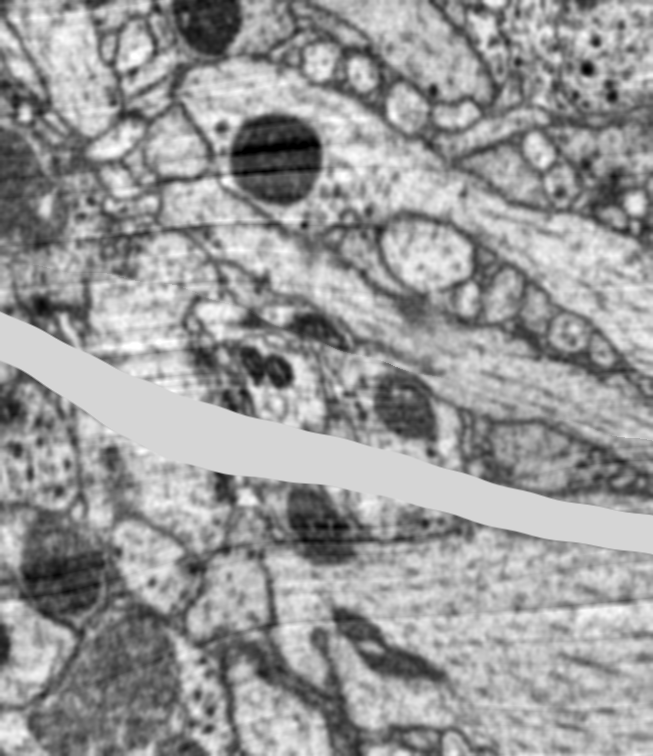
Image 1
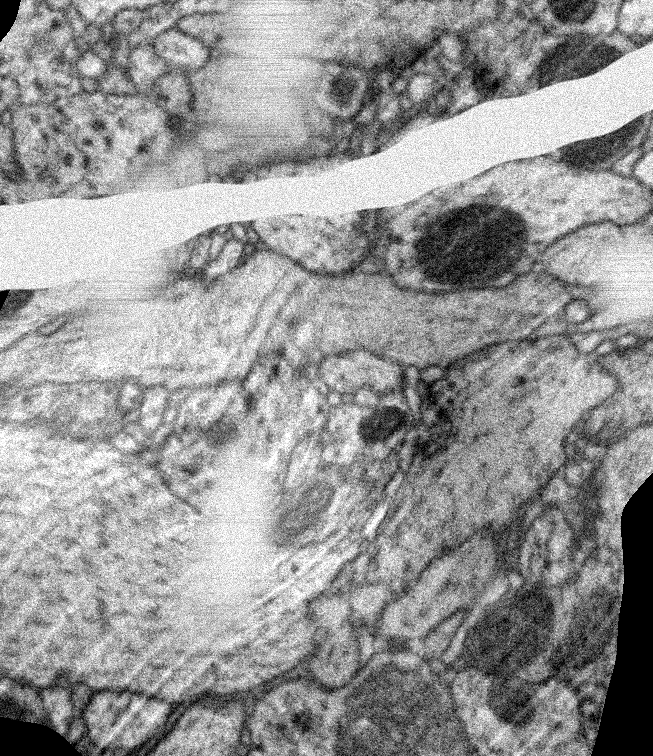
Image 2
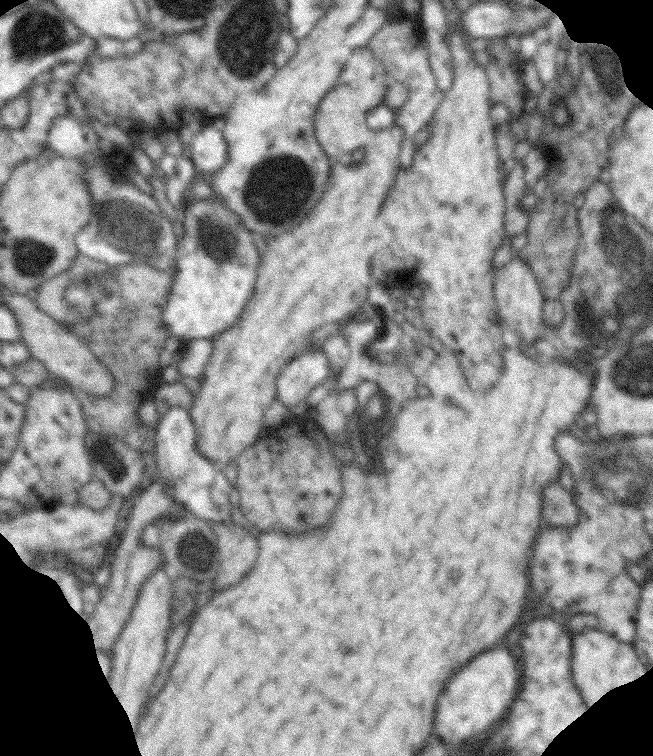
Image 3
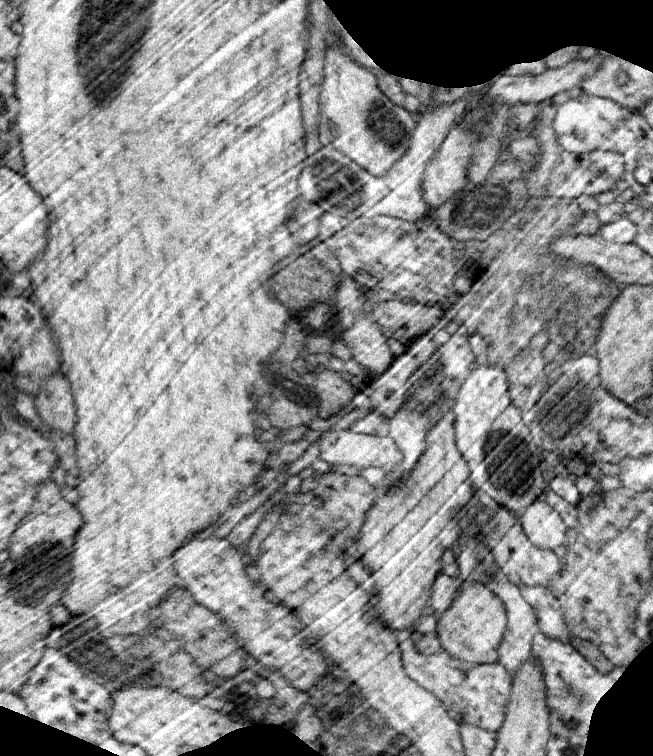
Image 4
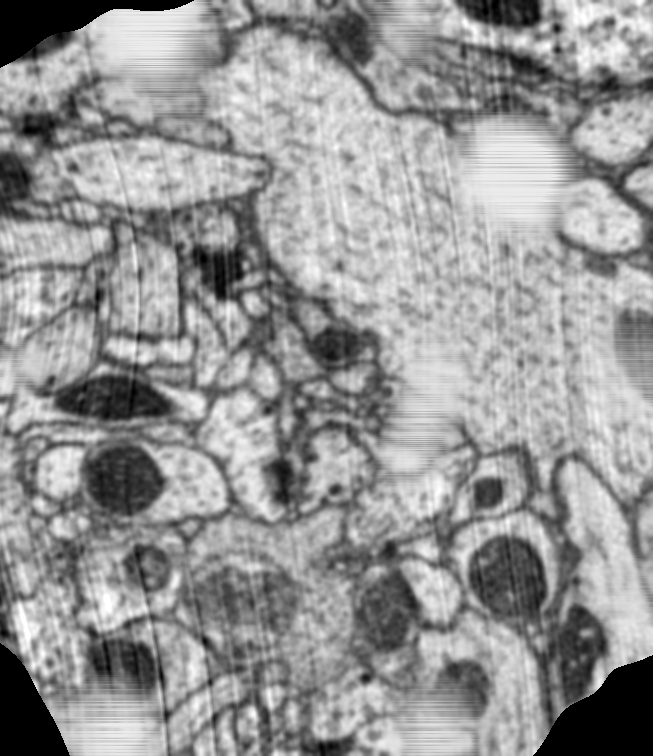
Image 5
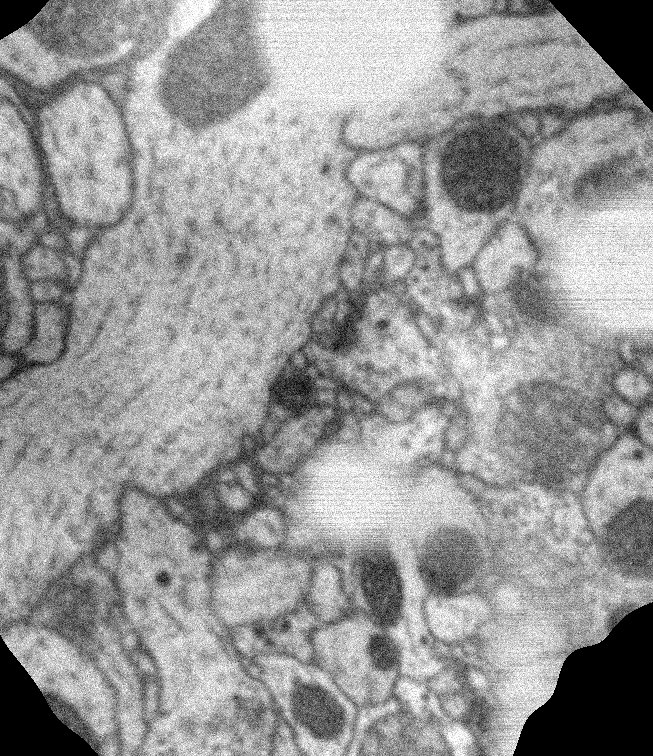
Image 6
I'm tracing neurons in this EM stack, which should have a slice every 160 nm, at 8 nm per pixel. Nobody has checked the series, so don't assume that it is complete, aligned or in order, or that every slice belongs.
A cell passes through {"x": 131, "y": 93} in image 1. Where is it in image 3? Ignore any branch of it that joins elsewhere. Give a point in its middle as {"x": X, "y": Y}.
{"x": 399, "y": 41}

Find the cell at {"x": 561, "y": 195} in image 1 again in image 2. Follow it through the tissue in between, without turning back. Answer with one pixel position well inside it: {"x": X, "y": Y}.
{"x": 144, "y": 67}

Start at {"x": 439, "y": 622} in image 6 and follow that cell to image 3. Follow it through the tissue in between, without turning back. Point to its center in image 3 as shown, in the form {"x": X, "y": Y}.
{"x": 209, "y": 150}

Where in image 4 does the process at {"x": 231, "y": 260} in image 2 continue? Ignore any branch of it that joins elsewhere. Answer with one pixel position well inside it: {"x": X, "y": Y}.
{"x": 411, "y": 260}

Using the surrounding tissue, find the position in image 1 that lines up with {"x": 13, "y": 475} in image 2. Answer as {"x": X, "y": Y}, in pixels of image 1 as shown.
{"x": 550, "y": 584}

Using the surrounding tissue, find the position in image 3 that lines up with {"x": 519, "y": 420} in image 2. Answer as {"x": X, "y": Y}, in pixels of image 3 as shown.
{"x": 450, "y": 215}

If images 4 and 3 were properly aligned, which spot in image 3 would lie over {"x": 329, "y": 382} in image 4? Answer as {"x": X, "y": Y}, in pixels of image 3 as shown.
{"x": 332, "y": 399}

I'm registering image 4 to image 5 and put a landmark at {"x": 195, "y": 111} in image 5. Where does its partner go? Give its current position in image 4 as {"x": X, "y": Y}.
{"x": 178, "y": 644}

